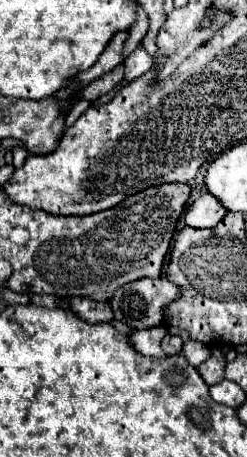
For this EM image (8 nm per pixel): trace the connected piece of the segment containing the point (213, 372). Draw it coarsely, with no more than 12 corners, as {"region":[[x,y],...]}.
{"region":[[223,348],[211,356],[197,370],[209,386],[225,380]]}

